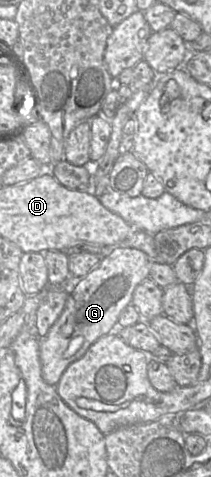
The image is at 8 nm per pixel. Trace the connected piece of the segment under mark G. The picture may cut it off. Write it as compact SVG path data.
M114 247L112 252L102 257L98 266L85 277L72 278L70 276L62 286L50 286L65 288L69 296L59 318L47 334L40 338L39 356L42 377L46 383L56 386L65 369L72 362L80 359L97 339L117 330L119 315L127 305L131 304L135 288L149 277L150 264L149 256L138 249Z

